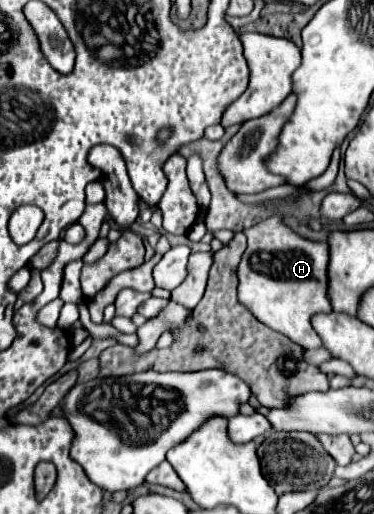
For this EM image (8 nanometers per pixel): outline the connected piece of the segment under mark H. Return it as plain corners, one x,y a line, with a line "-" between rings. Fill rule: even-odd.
273,215
251,229
245,231
247,235
247,249
241,257
241,265
237,267
237,299
245,305
261,323
267,327
287,335
291,341
305,349
321,347
321,339
317,337
315,329
311,327
311,317
315,313
331,313
331,305
327,299
327,263
329,263
329,247
327,243
317,243
301,237
289,225
283,223
283,217

